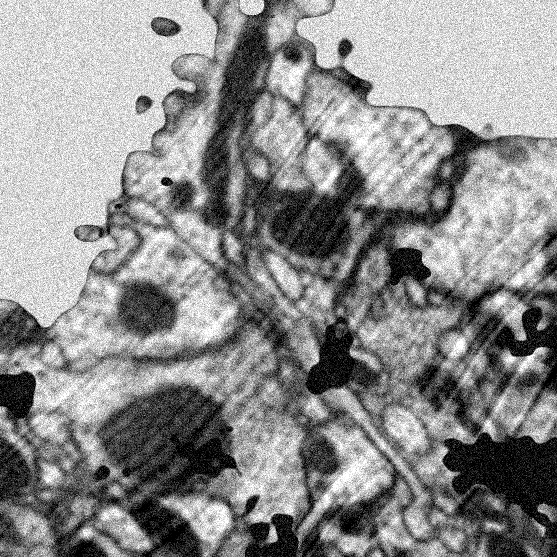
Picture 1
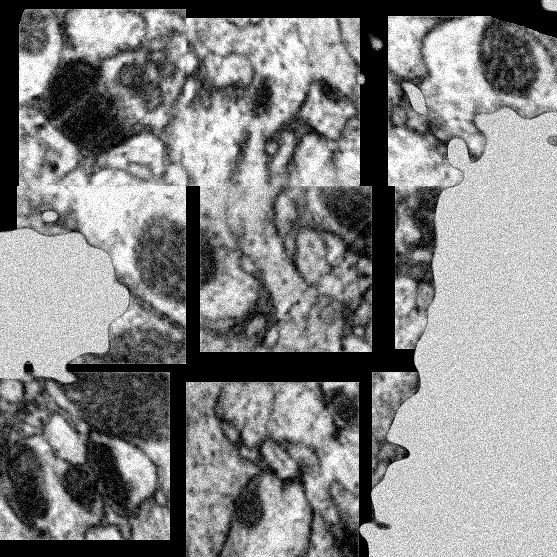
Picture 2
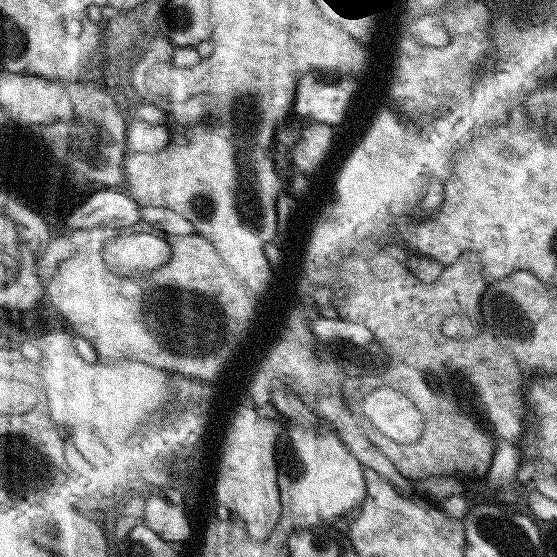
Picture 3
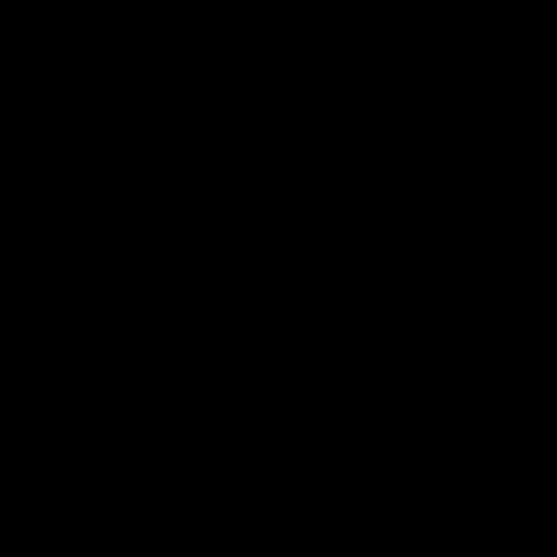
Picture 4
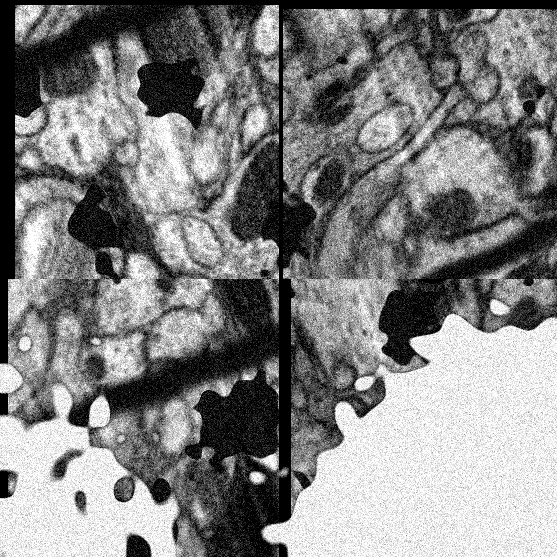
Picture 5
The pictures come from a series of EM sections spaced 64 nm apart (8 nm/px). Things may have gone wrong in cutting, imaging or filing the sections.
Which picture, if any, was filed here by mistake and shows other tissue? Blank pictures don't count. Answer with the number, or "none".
none

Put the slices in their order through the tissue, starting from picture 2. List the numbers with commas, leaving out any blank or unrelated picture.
2, 3, 5, 1

